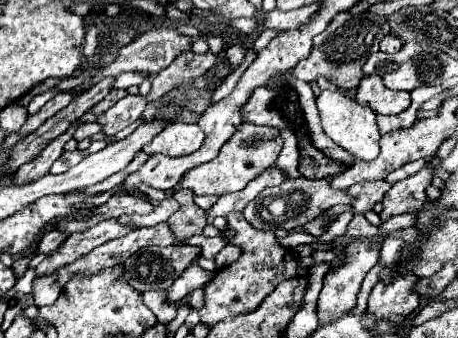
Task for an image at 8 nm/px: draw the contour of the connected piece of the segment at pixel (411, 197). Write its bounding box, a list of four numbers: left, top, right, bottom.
[379,167,435,223]

